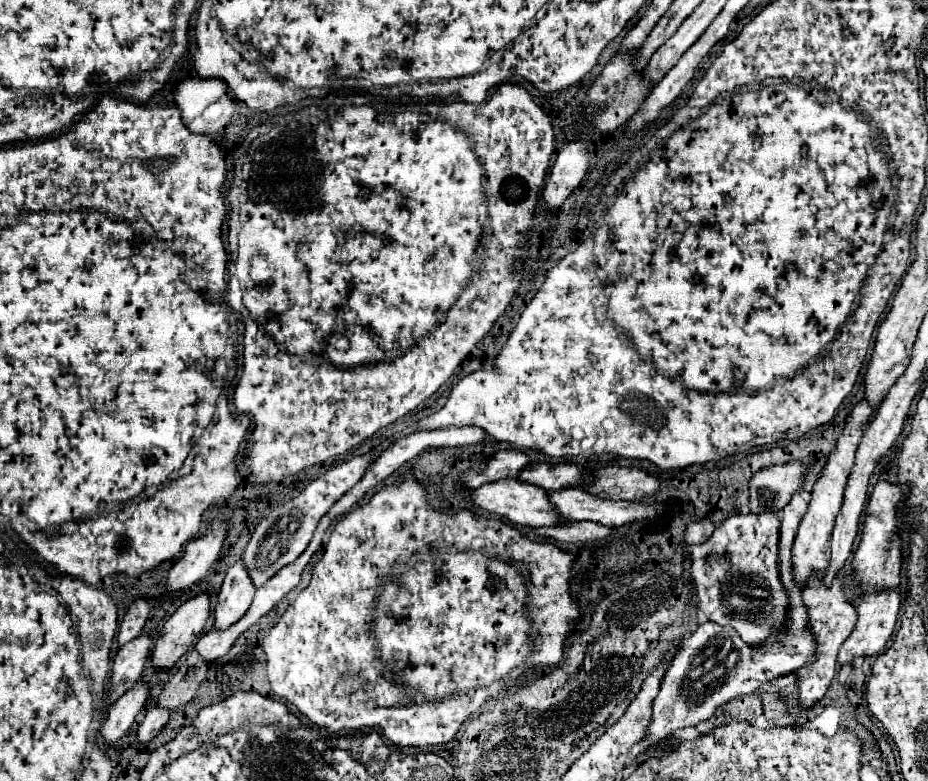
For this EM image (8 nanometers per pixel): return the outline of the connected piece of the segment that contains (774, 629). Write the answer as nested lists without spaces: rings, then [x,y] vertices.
[[[772,512],[730,516],[716,526],[706,544],[690,550],[698,608],[708,620],[732,626],[746,644],[762,644],[770,636],[780,636],[788,620],[788,590],[780,578],[778,538],[780,522]]]

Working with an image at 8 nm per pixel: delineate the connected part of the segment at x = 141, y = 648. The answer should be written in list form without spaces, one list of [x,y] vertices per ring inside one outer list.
[[[140,634],[128,644],[120,646],[114,662],[112,662],[112,674],[110,674],[110,702],[118,700],[126,688],[130,688],[144,672],[144,664],[152,652],[152,638],[148,634]]]

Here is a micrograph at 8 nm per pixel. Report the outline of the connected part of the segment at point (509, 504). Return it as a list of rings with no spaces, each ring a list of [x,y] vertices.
[[[518,478],[500,480],[498,484],[484,484],[482,488],[472,492],[472,498],[474,498],[474,504],[480,506],[482,510],[494,512],[498,516],[506,516],[510,522],[520,526],[542,528],[542,526],[558,526],[564,522],[564,518],[558,514],[558,510],[550,502],[550,492],[546,488],[526,484],[524,480],[518,480]]]

